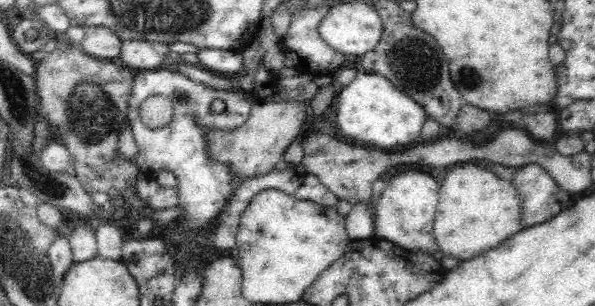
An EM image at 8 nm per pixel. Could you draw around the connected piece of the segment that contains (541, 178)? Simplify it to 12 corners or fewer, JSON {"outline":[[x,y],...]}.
{"outline":[[540,165],[516,167],[510,183],[522,226],[543,223],[573,205]]}

